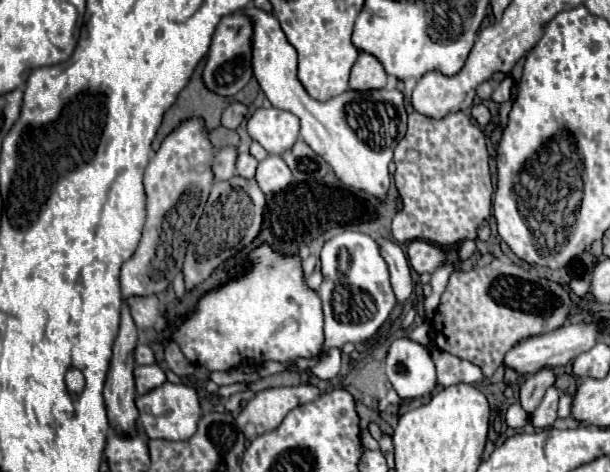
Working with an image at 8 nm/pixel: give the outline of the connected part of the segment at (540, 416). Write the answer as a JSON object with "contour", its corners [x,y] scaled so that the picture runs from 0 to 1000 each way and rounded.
{"contour":[[[903,818],[887,856],[880,860],[880,869],[870,877],[870,898],[877,907],[903,907],[910,886],[913,886],[913,847],[916,847],[916,826],[910,818]]]}

